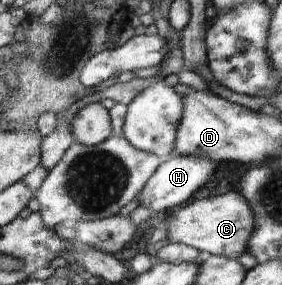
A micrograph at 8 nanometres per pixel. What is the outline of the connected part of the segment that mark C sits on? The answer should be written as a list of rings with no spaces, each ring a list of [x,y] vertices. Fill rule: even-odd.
[[[237,191],[206,197],[201,200],[194,200],[188,206],[183,206],[173,212],[168,218],[166,238],[170,243],[189,245],[198,251],[207,250],[212,255],[231,257],[235,260],[246,252],[248,238],[254,229],[254,215],[251,212],[249,203]]]

